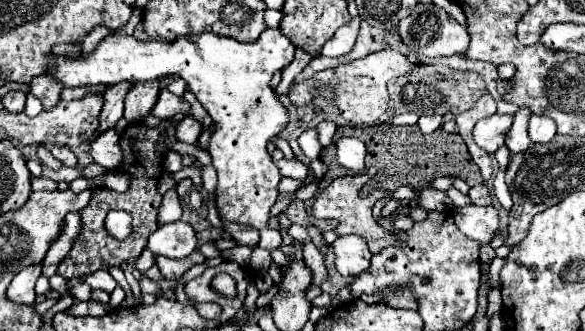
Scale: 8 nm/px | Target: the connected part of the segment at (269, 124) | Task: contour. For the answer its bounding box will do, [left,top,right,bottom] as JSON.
[52,28,294,250]

